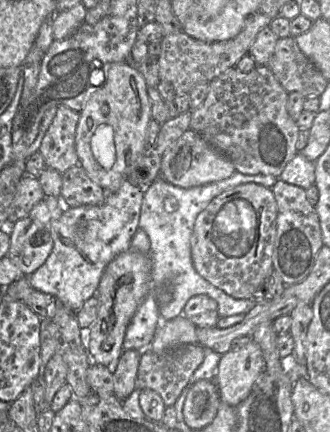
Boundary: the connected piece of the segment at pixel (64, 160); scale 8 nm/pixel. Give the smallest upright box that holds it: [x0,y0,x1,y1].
[39,105,79,174]

